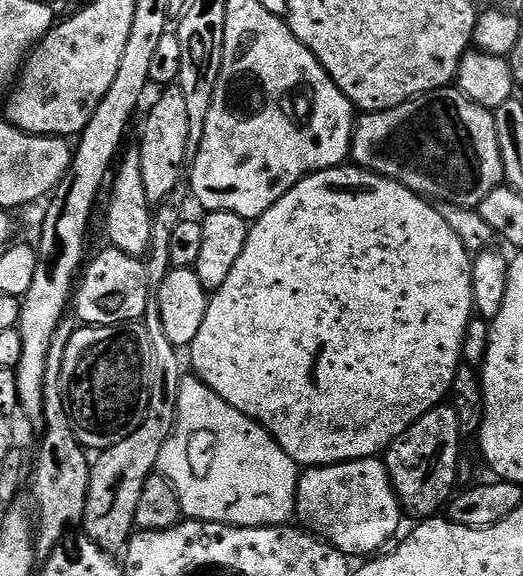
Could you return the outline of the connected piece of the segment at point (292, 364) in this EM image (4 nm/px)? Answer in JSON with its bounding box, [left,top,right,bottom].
[189,166,475,466]

